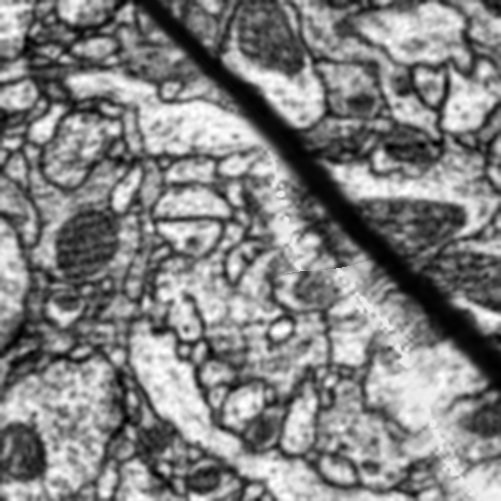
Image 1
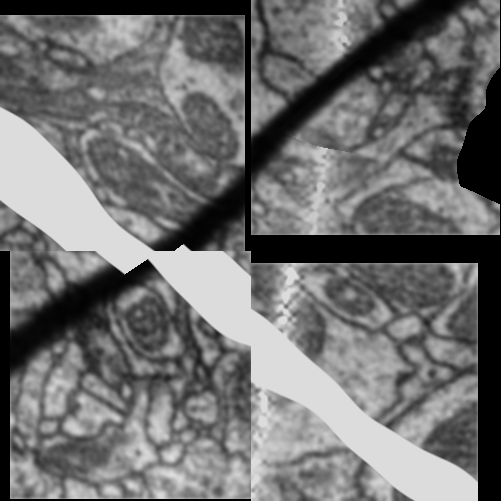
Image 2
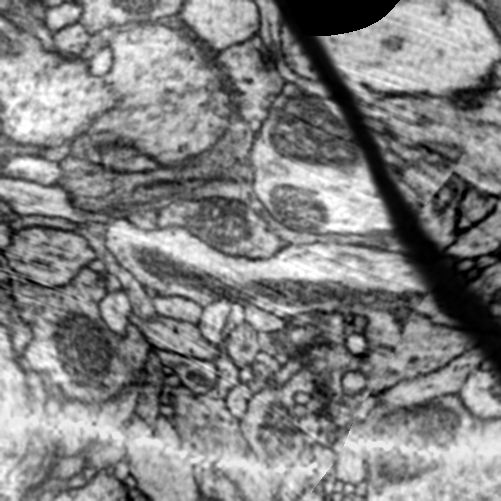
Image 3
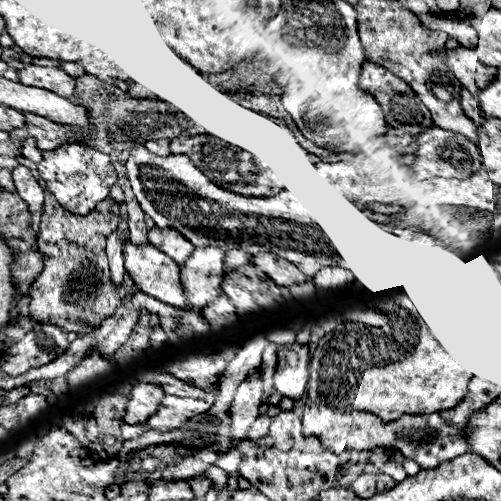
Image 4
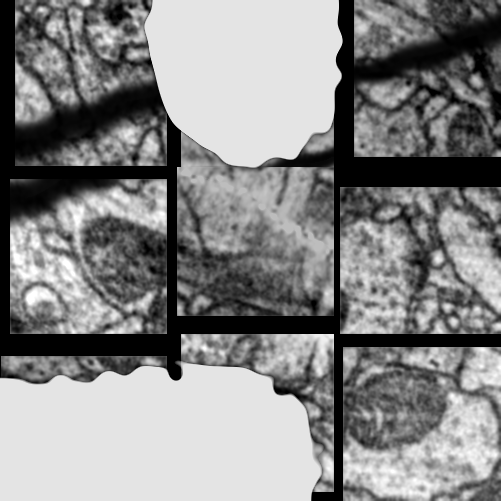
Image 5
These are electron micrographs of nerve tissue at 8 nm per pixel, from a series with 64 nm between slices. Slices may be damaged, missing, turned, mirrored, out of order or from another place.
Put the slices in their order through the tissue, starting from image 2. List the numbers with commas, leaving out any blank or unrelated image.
2, 4, 3, 1, 5

